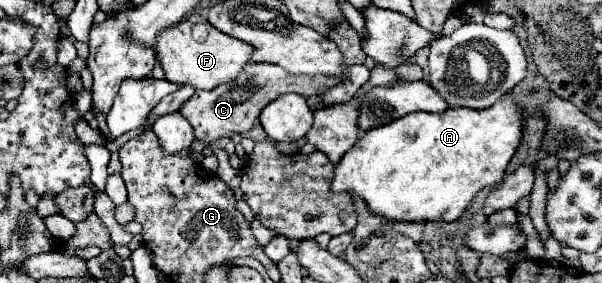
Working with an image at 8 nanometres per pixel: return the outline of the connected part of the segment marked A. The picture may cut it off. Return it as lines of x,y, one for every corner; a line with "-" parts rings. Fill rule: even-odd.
504,95
486,109
450,107
442,113
420,111
370,129
336,165
332,191
352,191
360,195
370,211
390,221
456,221
482,189
502,183
506,167
522,141
526,119
522,111
512,95

